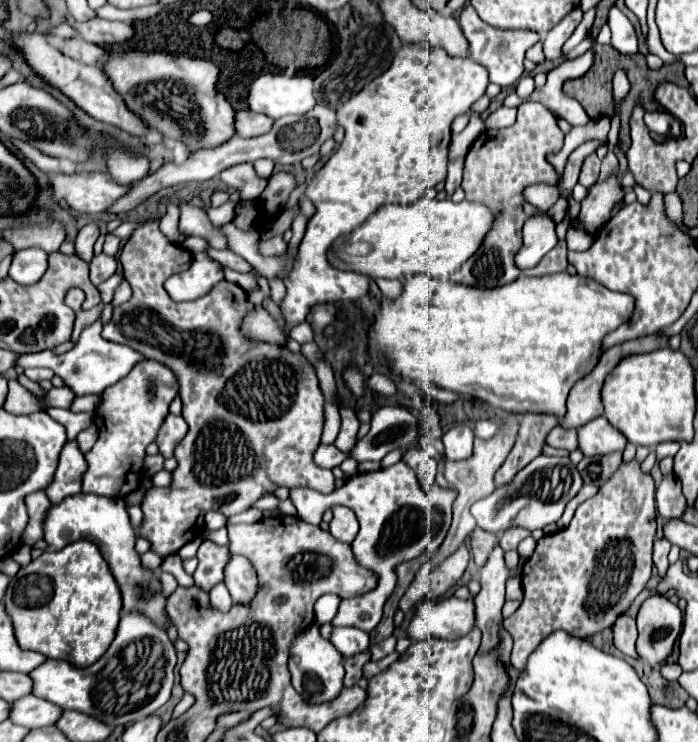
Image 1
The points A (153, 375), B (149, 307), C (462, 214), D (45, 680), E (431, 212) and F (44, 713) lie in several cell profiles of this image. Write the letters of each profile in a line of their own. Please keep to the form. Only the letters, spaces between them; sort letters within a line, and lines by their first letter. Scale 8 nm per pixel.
A
B
C E
D
F

